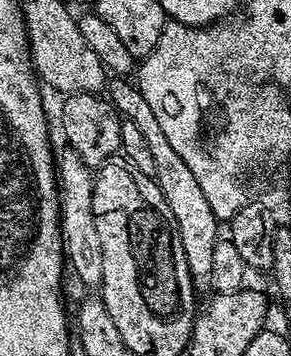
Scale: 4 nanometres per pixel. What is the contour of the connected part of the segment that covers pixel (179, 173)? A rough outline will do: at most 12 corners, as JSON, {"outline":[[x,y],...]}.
{"outline":[[114,77],[108,98],[152,149],[152,176],[180,229],[195,292],[212,288],[220,220],[144,93]]}

